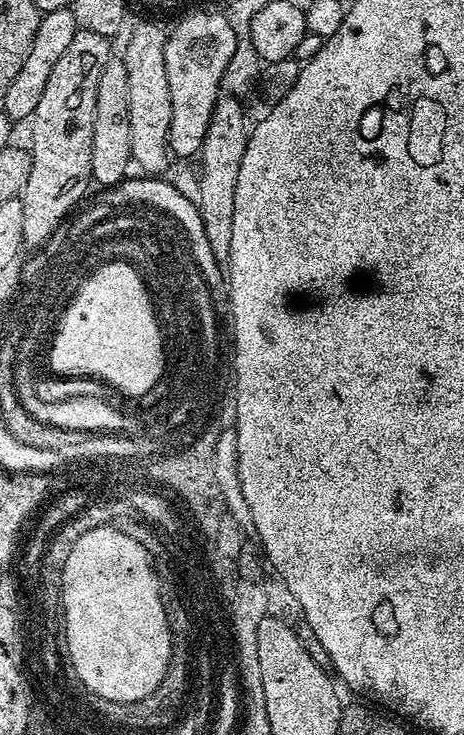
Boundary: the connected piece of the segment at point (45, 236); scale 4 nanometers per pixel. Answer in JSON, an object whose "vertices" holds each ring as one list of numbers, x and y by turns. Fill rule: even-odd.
{"vertices":[[85,28,77,30,73,40,70,41,69,48,62,53,62,59,56,63,53,72,50,73,50,78,46,81,46,90,42,90,42,99,38,101,38,110,34,110,32,115,30,178,18,198,22,202,22,228,26,228,26,234,34,234,34,245,48,244,55,232,57,235,58,229,77,207,75,204,87,194,88,184,93,183,90,150,94,146,94,106,98,103,98,81,102,70,106,67,106,62,114,56,108,44,111,44,109,37,94,34,94,30]]}

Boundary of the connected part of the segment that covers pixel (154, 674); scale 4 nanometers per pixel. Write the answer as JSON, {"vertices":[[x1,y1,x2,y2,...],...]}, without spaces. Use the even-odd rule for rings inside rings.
{"vertices":[[123,527,117,532,85,534,84,540,77,543,76,553,68,560,67,581,69,583,69,609,67,613,70,654,76,659,77,669,83,675,83,681,96,692,104,692,111,700,136,700,144,696,144,692,152,692,156,688,156,680,164,673,164,660,168,660,168,628,164,628,164,612,160,612,160,600,156,600,156,580,152,580,152,568,149,568,148,556,143,555,145,546,143,539,135,540]]}

